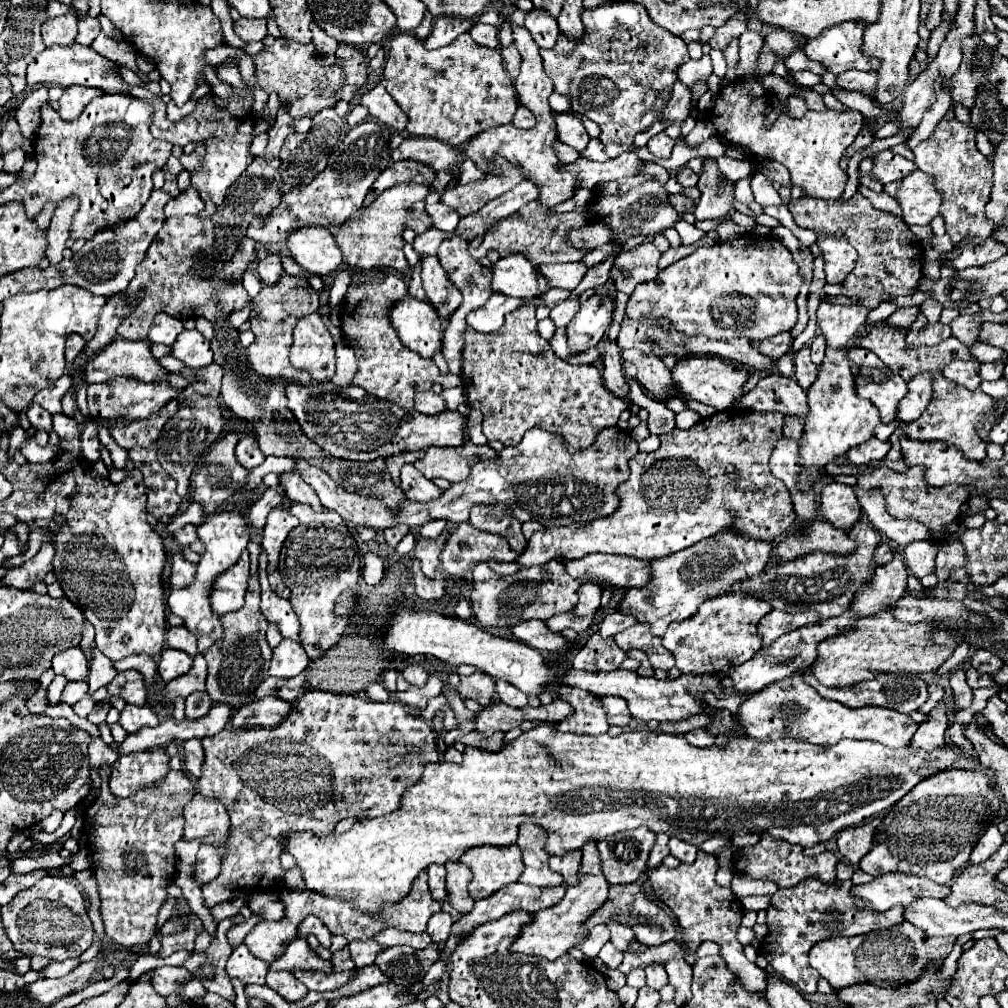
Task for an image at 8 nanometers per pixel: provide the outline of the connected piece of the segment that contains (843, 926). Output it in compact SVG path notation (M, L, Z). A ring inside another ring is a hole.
M805 878L789 890L777 890L767 908L767 936L761 940L759 954L765 956L769 968L779 978L795 984L805 994L815 994L819 972L809 966L809 950L819 940L833 936L857 936L871 930L891 928L903 922L903 908L895 906L885 912L873 910L865 900L853 898L851 880L821 882L819 878Z

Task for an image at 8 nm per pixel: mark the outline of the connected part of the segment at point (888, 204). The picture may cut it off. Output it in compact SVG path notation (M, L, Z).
M859 184L859 188L857 188L857 192L861 194L861 196L865 196L877 210L883 210L883 212L891 212L891 214L897 214L897 216L902 217L902 210L897 206L897 202L889 196L889 194L885 194L885 192L873 192L873 190L869 190L867 186L861 186Z

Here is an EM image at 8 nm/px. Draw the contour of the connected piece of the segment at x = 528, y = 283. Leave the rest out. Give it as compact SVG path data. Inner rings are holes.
M511 254L491 264L491 290L513 298L537 298L549 290L547 280L523 254Z

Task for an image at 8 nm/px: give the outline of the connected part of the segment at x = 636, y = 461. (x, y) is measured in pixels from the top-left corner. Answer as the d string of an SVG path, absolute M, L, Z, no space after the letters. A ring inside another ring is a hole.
M729 408L709 418L701 418L689 430L675 428L669 434L659 436L661 440L659 450L651 454L639 452L631 458L631 478L623 482L617 490L621 504L615 514L587 524L547 528L543 532L537 532L527 542L527 550L517 558L517 564L527 568L535 564L545 564L553 560L557 554L563 554L565 558L583 558L585 554L591 552L633 556L639 560L657 560L675 554L683 548L689 548L699 540L709 538L731 526L741 534L745 534L747 538L779 540L781 536L785 536L787 528L791 528L791 524L795 522L789 490L769 470L773 441L783 437L783 423L783 414L765 414L765 412ZM695 486L709 488L709 494L693 494L691 488Z

